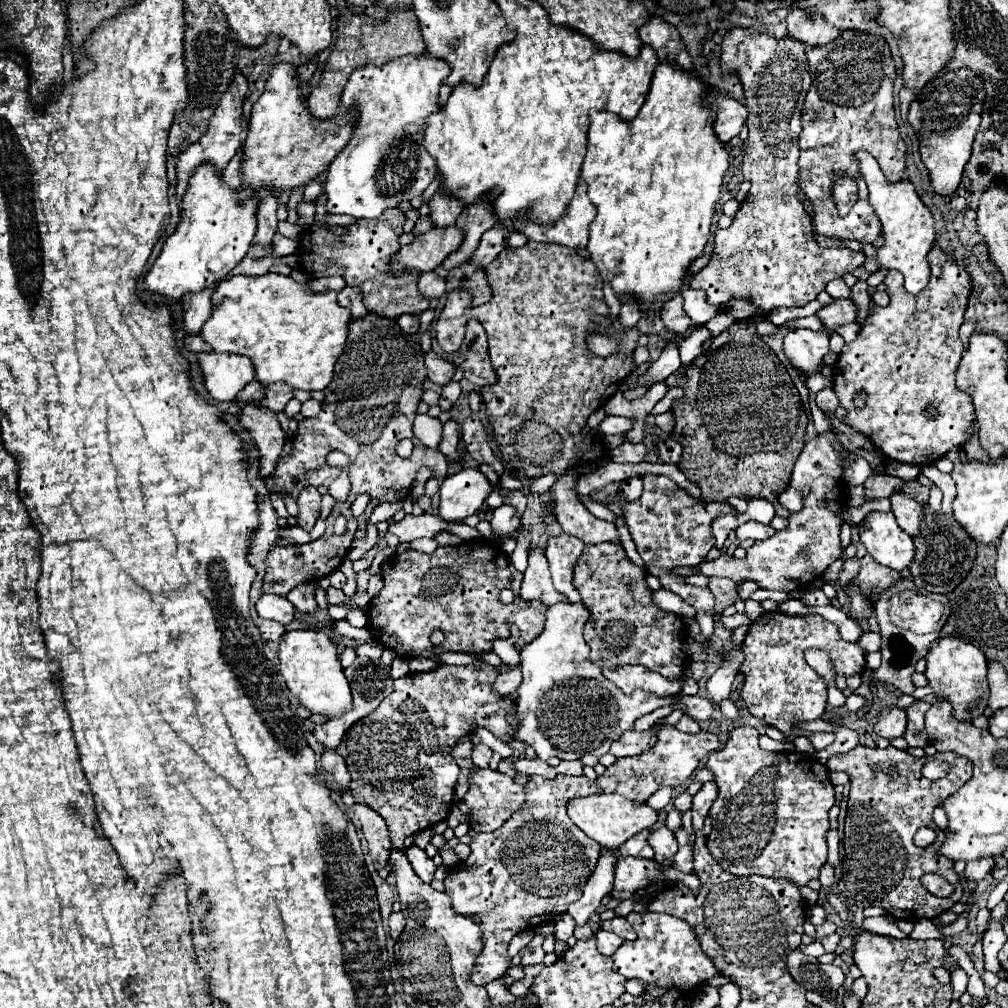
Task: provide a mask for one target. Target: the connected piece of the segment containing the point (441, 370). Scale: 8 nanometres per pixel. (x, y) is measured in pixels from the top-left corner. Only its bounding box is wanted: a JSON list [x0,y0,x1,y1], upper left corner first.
[425,351,455,385]

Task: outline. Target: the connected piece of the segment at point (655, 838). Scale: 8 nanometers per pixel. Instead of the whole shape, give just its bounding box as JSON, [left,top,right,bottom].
[649,827,677,861]

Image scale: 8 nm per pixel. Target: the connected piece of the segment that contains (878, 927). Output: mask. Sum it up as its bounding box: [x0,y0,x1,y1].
[861,917,907,939]

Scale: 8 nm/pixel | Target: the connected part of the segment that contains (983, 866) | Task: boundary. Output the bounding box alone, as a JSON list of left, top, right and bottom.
[963,859,995,885]

